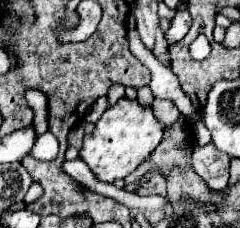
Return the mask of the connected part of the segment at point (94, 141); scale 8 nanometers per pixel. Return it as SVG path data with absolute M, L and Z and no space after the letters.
M124 97L104 111L100 121L96 123L94 133L84 135L80 159L88 163L98 179L112 183L114 179L124 179L144 159L148 159L150 153L160 145L162 137L164 125L152 115L152 107L142 107L138 99Z

